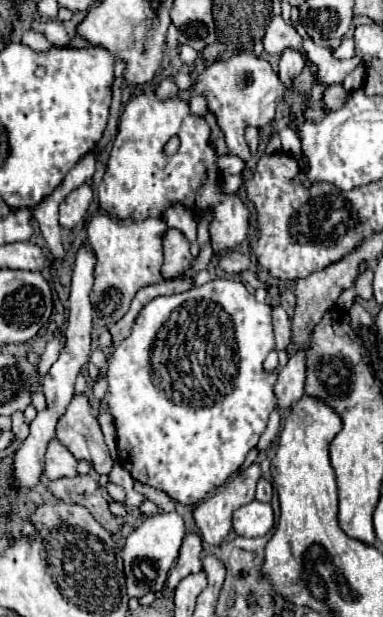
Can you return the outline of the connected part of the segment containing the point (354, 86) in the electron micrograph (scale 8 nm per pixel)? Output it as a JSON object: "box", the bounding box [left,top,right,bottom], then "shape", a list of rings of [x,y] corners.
{"box":[342,66,366,92],"shape":[[[358,66],[358,68],[356,68],[354,72],[350,72],[350,74],[346,76],[346,80],[342,82],[344,90],[346,90],[346,92],[358,90],[358,88],[362,86],[362,82],[364,82],[364,76],[366,76],[366,68],[364,68],[364,66]]]}

